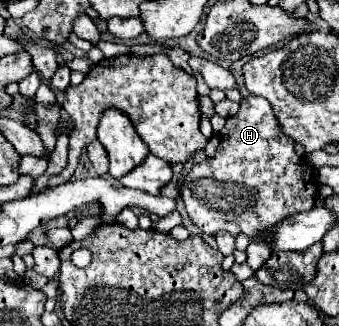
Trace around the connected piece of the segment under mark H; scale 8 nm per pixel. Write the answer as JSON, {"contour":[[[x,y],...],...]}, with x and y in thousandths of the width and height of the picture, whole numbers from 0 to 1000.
{"contour":[[[729,294],[711,313],[705,344],[670,362],[664,393],[652,399],[646,466],[563,515],[546,564],[534,571],[534,601],[569,687],[593,712],[634,718],[664,706],[687,724],[723,718],[740,742],[764,742],[764,712],[788,712],[788,699],[811,699],[823,675],[870,663],[870,650],[912,644],[929,626],[935,534],[923,509],[870,466],[870,436],[823,393],[799,319],[770,294]]]}

